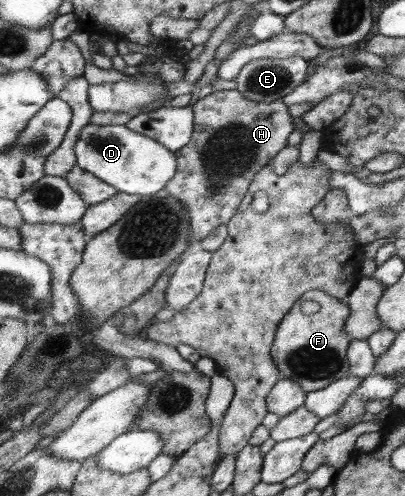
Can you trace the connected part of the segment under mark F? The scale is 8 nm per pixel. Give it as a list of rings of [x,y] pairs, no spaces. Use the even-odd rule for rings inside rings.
[[[310,290],[301,294],[277,325],[270,349],[270,356],[280,375],[298,383],[305,393],[319,391],[350,375],[347,361],[350,337],[345,331],[348,316],[350,307],[323,291]],[[303,301],[316,301],[320,304],[320,310],[305,315],[300,310]]]

